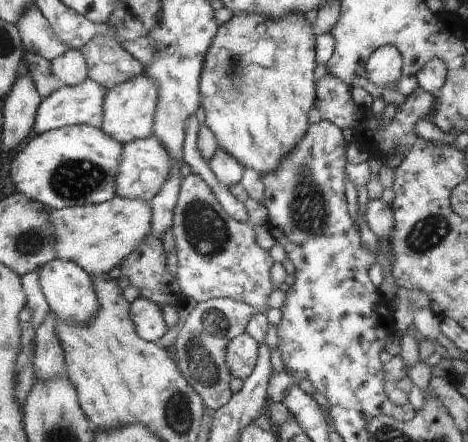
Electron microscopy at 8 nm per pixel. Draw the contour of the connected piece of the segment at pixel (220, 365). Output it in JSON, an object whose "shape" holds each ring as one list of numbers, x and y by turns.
{"shape":[[212,298,198,302,180,326,172,345,174,362,189,379,189,383,201,394,205,406,215,412,226,406,235,392,231,389,232,372,226,366,228,344,247,332,254,314,260,313,254,306,234,299]]}

